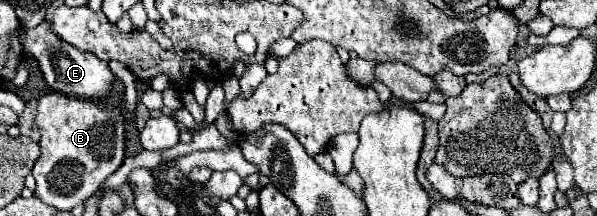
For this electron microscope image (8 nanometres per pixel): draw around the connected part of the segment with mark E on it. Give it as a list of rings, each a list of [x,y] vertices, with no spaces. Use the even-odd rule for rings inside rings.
[[[41,22],[41,26],[35,26],[33,30],[23,28],[21,30],[21,46],[23,52],[29,52],[37,58],[41,72],[45,76],[45,82],[65,94],[65,96],[77,96],[77,98],[87,98],[87,100],[99,100],[107,98],[113,90],[113,78],[115,74],[109,70],[105,60],[99,60],[97,56],[89,52],[79,52],[71,44],[65,44],[63,40],[57,40],[53,32],[49,32],[47,22]]]

